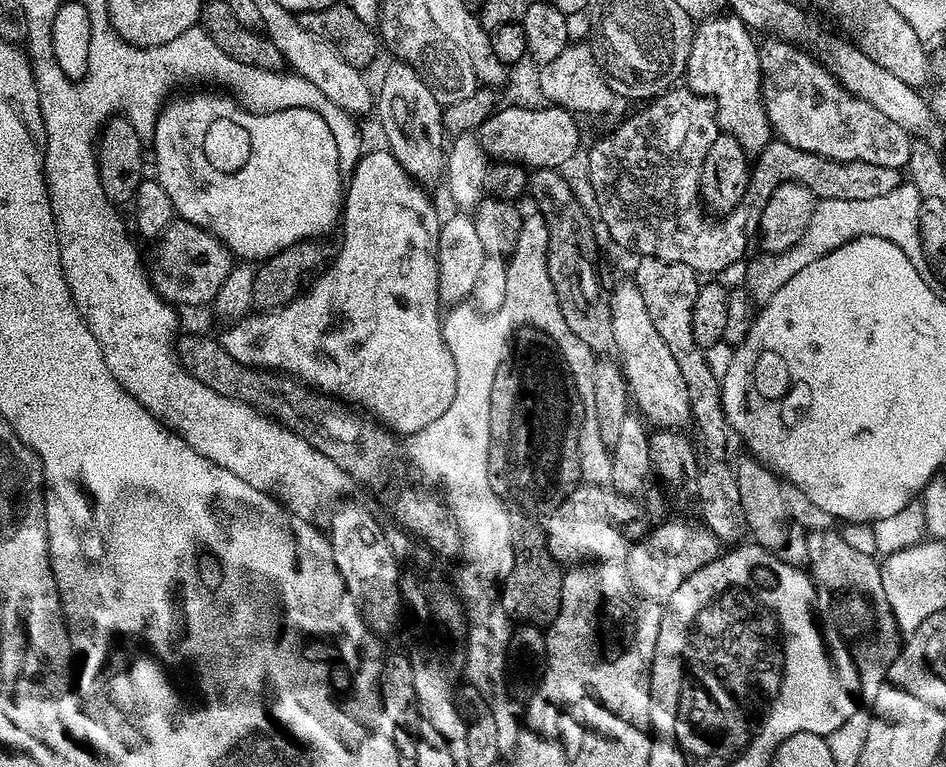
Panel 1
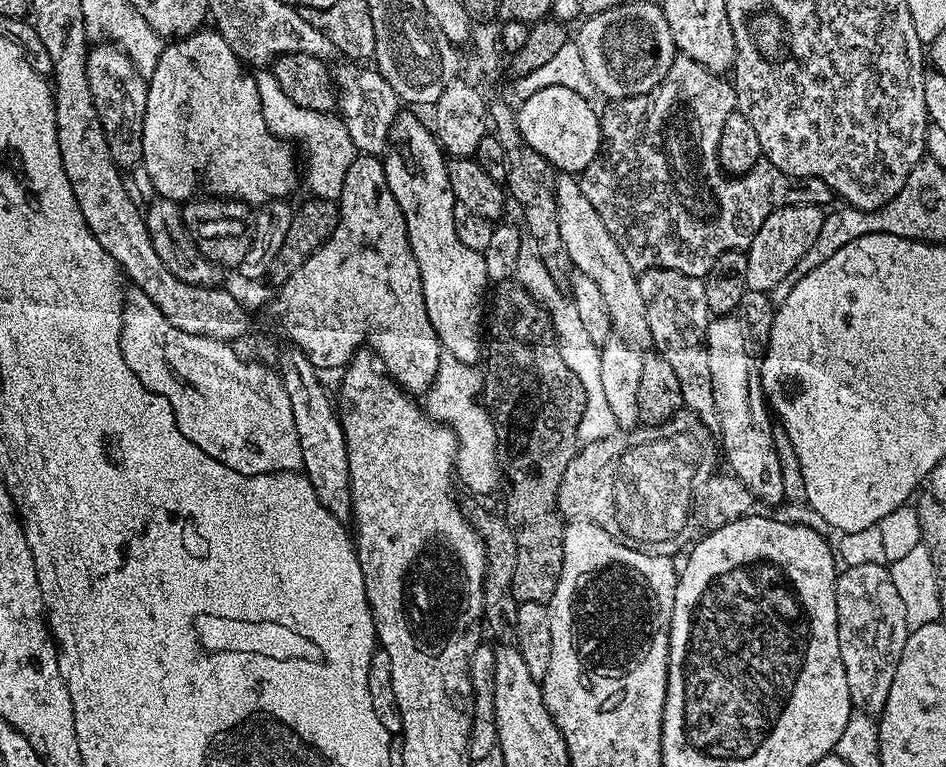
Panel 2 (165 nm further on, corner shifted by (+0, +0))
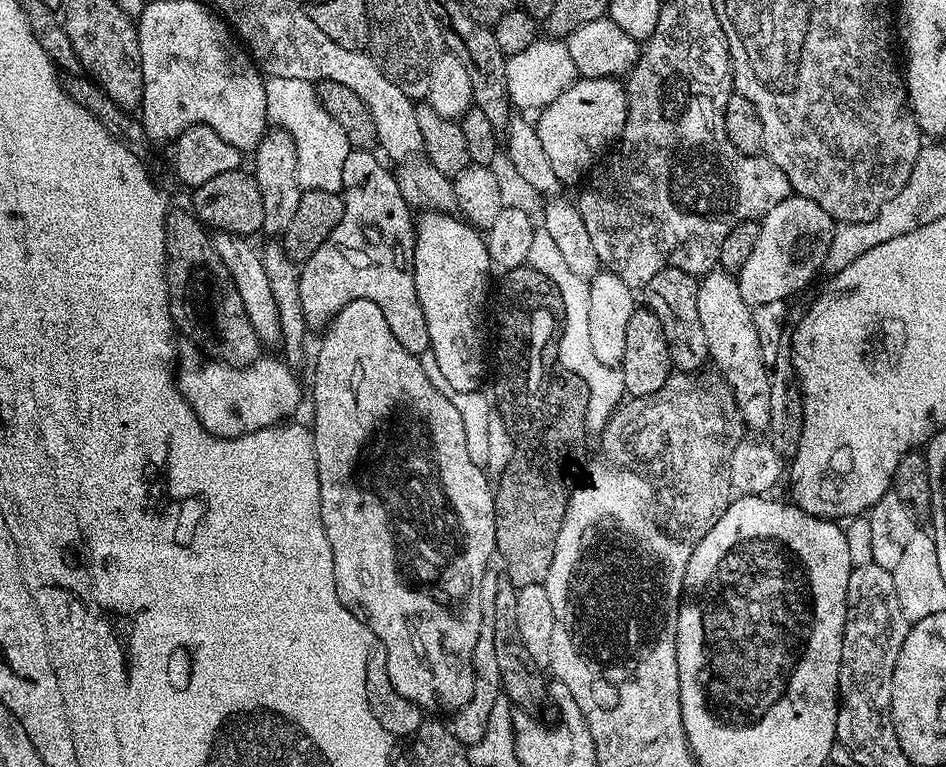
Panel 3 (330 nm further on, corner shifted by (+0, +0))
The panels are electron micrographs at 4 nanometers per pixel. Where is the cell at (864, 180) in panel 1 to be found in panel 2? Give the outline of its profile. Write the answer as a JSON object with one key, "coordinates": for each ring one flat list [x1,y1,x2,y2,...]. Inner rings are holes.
{"coordinates":[[680,54,670,66,666,78,662,78,662,82,658,86,654,86,654,90,621,100,608,100,605,103,605,108,602,108,600,112,600,149,594,162,590,162,590,166,579,173,578,179,582,186,582,194,586,194,586,198,590,198,590,206,594,206,594,210,598,210,598,218,602,218,602,222,606,222,606,230,610,230,610,234,614,238,614,242,618,242,622,254,626,254,626,262,630,262,630,266,637,274,645,272,648,268,669,268,678,270,687,276,703,278,707,276,716,259,722,254,747,250,752,244,752,239,758,234,762,222,766,222,766,218,774,210,785,208,787,204,825,206,824,204,834,200,832,188,826,186,826,182,822,182,822,178,801,176,793,179,782,170,778,170,778,166,774,166,769,160,763,158,743,176,726,175,718,162,718,138,722,138,722,122,726,122,726,118,734,110,734,88,729,81,727,84,724,79,723,75,712,72,706,66,694,62,694,58]]}

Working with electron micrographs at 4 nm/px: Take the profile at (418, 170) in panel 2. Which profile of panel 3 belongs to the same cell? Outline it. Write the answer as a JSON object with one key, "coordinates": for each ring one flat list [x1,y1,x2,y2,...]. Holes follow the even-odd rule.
{"coordinates":[[421,211,415,225,416,241,412,273,414,286,418,290,418,302,426,318,426,330,430,330,430,350,434,354,434,359,438,361,440,373,446,377,446,382,450,382,450,386,454,386,454,390,481,391,485,381,480,377,483,347,480,318,484,315,490,299,488,272,490,273,492,268,492,259,488,253,485,237,467,220,450,212]]}

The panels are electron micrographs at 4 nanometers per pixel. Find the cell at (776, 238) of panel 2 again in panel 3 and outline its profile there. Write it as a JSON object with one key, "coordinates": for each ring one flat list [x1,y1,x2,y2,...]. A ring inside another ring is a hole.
{"coordinates":[[793,194,778,202,760,220,758,242,754,242,754,251,738,273,742,302,753,309,762,306,762,302,791,301,795,292,802,291,821,273,835,228,832,216,810,198]]}

